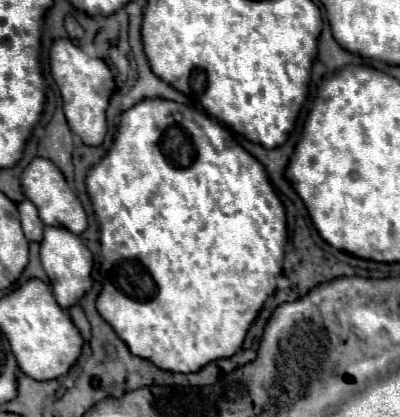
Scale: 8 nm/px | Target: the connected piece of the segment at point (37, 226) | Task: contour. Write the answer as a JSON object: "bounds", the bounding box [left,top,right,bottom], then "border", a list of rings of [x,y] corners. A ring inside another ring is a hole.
{"bounds":[17,199,43,241],"border":[[[23,199],[21,203],[17,203],[17,211],[19,211],[19,217],[21,217],[25,237],[29,241],[39,241],[43,237],[43,221],[39,219],[35,205],[29,199]]]}

